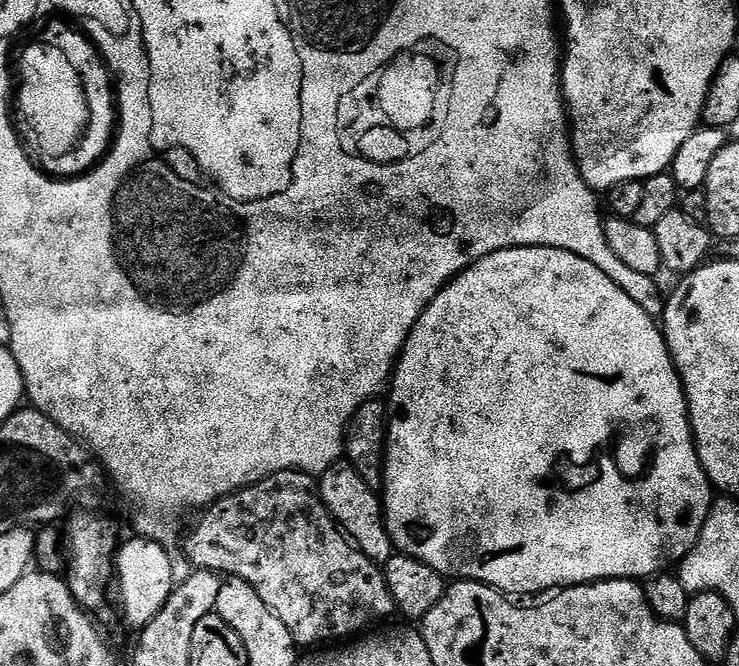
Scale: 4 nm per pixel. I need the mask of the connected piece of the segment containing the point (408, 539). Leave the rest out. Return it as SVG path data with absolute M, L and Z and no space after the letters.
M507 248L498 250L478 262L474 262L465 272L455 276L448 285L426 306L426 310L418 318L418 322L410 330L410 338L406 338L406 346L396 361L396 370L392 374L388 406L388 455L384 458L384 479L382 481L382 503L384 505L384 521L392 539L392 547L397 553L413 556L426 566L441 572L445 578L459 578L464 582L486 584L489 589L503 592L505 597L532 596L535 592L548 592L567 589L569 584L594 584L597 582L643 582L673 566L690 554L690 550L698 542L702 534L702 526L706 526L706 518L714 503L714 489L702 462L698 458L696 442L692 438L692 419L688 417L688 399L684 393L684 384L672 361L668 343L664 341L661 325L626 290L614 286L598 266L594 266L586 258L578 258L578 254L570 254L557 248Z

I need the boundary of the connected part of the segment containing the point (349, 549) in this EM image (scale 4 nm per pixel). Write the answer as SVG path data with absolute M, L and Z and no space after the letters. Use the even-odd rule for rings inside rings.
M279 472L241 492L222 497L197 516L200 517L192 533L182 540L182 548L184 544L184 552L193 564L191 567L250 582L250 586L258 590L258 598L282 618L282 626L290 630L301 649L355 637L367 629L364 628L367 624L376 624L393 615L392 595L386 586L383 567L370 562L340 531L320 496L317 481L307 472Z

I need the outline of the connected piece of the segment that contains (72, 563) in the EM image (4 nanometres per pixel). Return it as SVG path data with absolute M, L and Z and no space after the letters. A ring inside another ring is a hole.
M75 512L67 517L64 532L62 528L62 556L66 561L66 572L68 568L66 583L80 607L97 614L108 604L108 583L113 583L116 571L116 528L96 512Z

